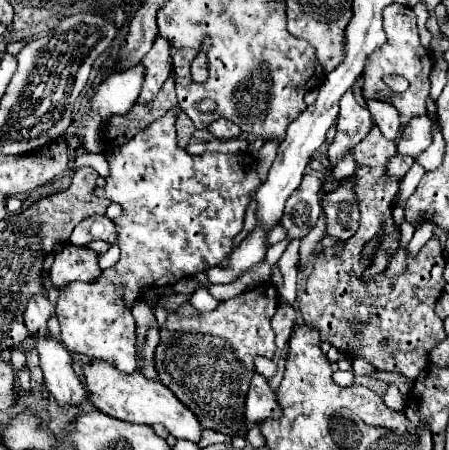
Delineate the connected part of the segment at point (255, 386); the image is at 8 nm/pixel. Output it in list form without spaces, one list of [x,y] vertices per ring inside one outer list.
[[[255,372],[249,382],[249,392],[245,398],[245,414],[249,422],[261,422],[265,418],[277,418],[279,406],[275,400],[275,392],[269,388],[267,380]]]

